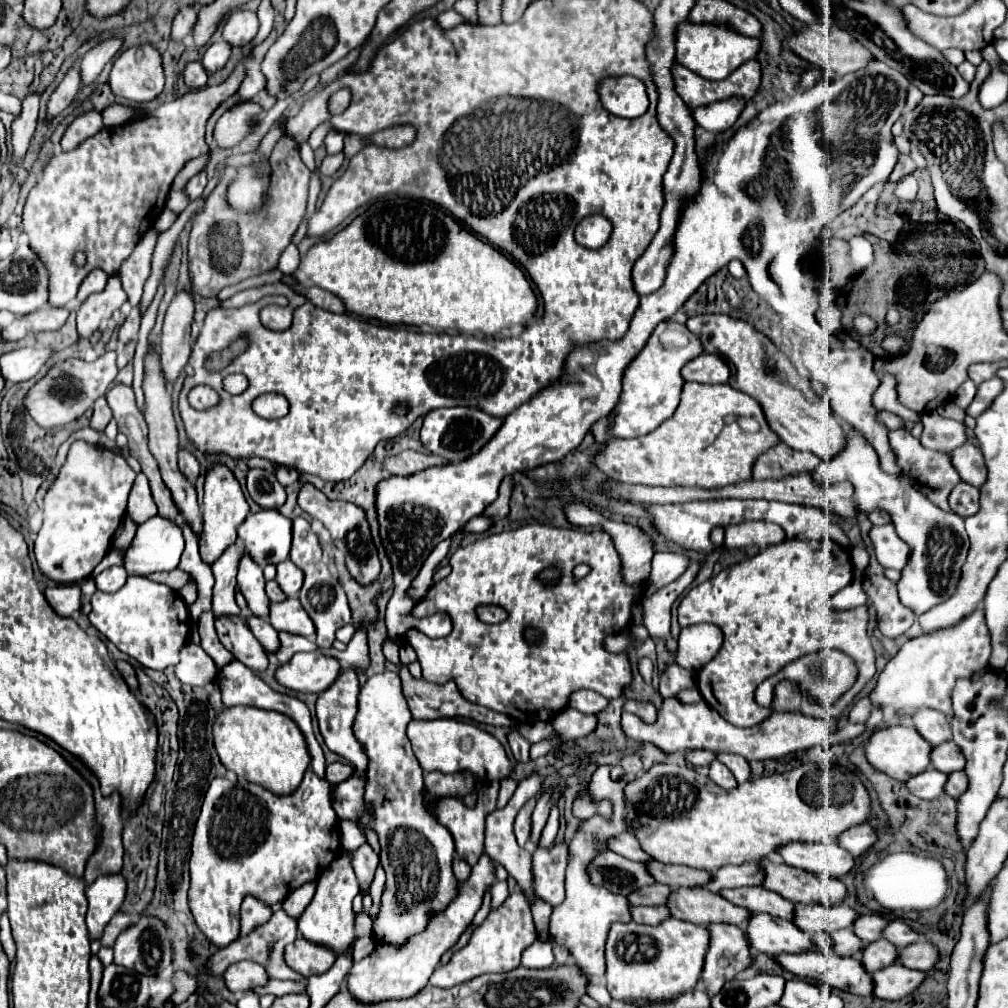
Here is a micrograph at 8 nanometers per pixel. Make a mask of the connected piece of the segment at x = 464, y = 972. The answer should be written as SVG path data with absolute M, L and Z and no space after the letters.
M510 892L506 902L494 908L488 918L474 928L468 944L456 950L446 966L440 966L432 976L432 984L440 988L452 988L468 978L476 978L488 972L504 972L520 966L522 950L528 948L536 940L536 928L532 922L532 914L528 910L528 902L522 892Z

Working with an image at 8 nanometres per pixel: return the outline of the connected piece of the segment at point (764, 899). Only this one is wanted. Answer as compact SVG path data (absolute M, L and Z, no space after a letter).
M762 886L754 888L734 888L734 890L720 890L720 894L730 900L732 904L744 906L750 912L764 912L770 916L778 916L784 920L794 920L794 904L782 898L776 892L770 892Z

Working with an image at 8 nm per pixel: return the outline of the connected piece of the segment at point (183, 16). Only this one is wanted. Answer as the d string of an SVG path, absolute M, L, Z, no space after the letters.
M180 10L174 18L170 38L174 42L184 42L186 36L192 32L194 24L196 24L196 10Z

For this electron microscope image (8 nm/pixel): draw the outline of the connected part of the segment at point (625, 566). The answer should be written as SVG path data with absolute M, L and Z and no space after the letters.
M604 520L600 524L614 540L618 552L622 554L622 572L628 584L644 582L650 576L650 562L654 556L654 540L642 528L628 522Z

